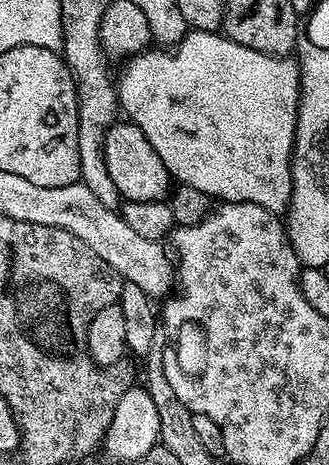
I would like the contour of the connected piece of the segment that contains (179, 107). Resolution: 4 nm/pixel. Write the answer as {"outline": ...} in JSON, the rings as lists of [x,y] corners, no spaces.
{"outline":[[[187,30],[186,36],[180,42],[167,46],[162,51],[147,49],[139,51],[137,55],[129,56],[122,67],[122,72],[116,75],[116,92],[121,114],[129,122],[139,127],[148,137],[148,145],[160,153],[160,161],[168,169],[171,180],[177,181],[183,187],[200,189],[200,193],[210,196],[211,200],[224,203],[251,203],[260,205],[264,209],[275,213],[282,213],[290,206],[292,197],[292,169],[290,162],[294,156],[294,134],[296,133],[296,117],[298,116],[298,102],[302,96],[302,77],[298,74],[298,65],[293,58],[265,55],[256,49],[248,49],[236,41],[232,41],[225,33],[218,31]]]}

